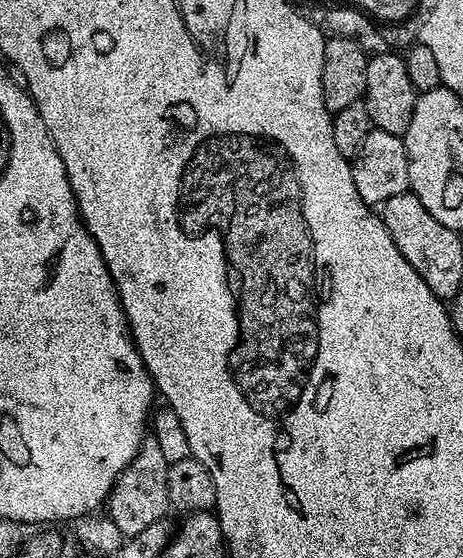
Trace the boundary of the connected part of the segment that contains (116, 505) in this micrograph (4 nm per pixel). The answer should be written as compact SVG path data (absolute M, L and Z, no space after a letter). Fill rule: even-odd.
M152 434L144 435L141 446L137 454L121 470L121 474L115 477L115 485L111 488L110 494L105 501L106 515L110 516L113 526L117 526L120 537L127 539L141 534L141 530L146 530L148 526L153 526L153 522L164 519L169 512L169 488L167 486L167 470L169 464L161 454L160 443Z

